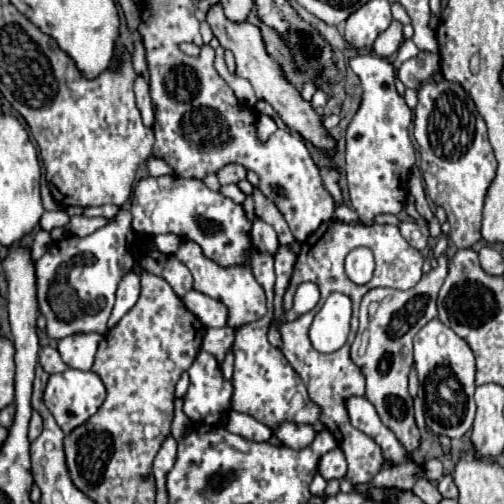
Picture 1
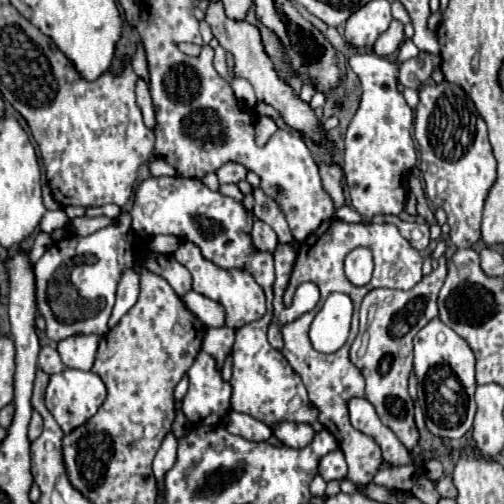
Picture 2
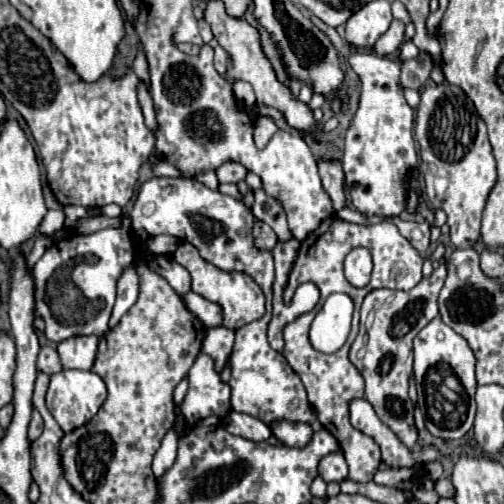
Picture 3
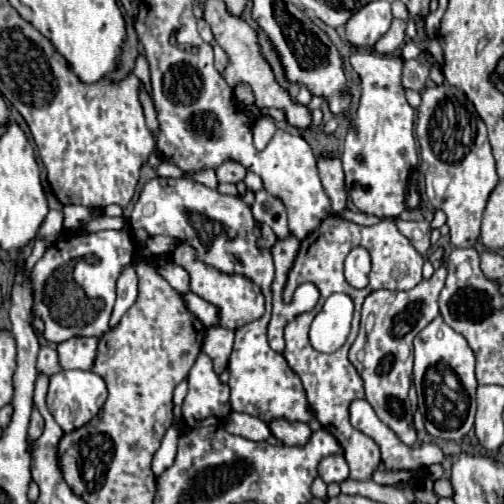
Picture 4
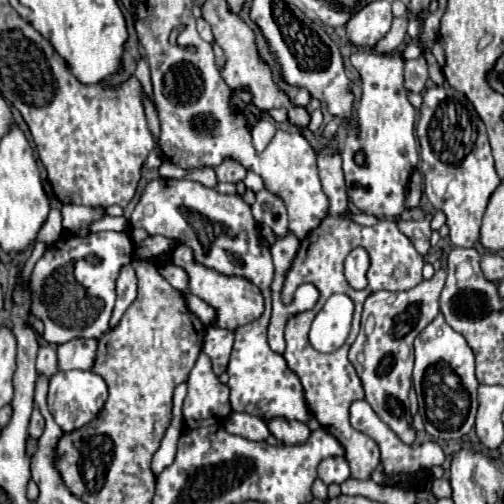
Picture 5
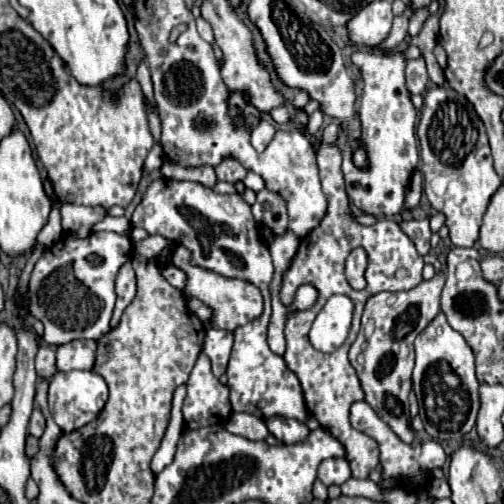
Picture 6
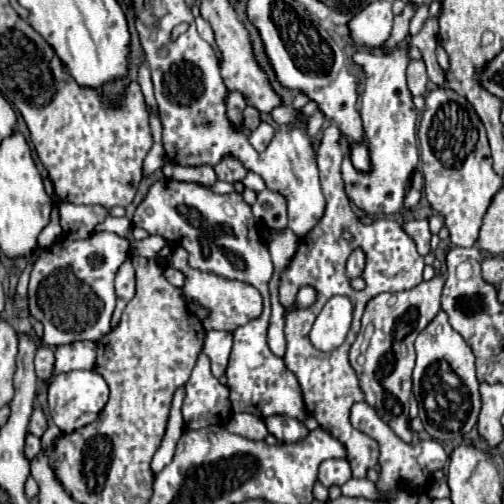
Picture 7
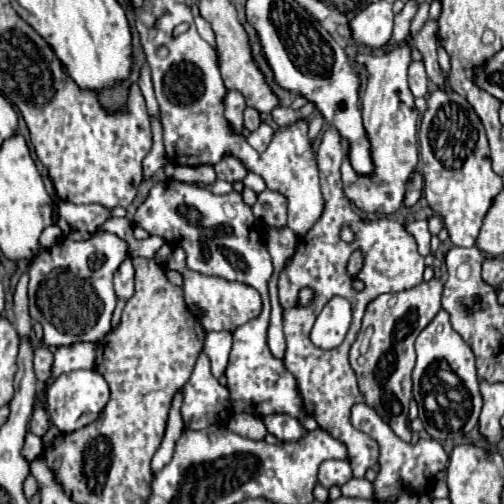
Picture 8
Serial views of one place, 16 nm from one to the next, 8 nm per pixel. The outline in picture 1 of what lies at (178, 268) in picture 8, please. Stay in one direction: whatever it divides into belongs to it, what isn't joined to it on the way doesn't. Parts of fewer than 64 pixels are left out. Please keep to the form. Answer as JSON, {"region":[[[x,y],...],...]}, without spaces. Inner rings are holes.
{"region":[[[184,242],[174,256],[192,272],[196,292],[202,292],[214,300],[220,300],[226,306],[226,310],[228,310],[226,322],[230,328],[240,328],[240,326],[260,320],[260,316],[264,316],[266,296],[264,296],[264,290],[260,288],[260,284],[256,284],[252,272],[248,272],[248,268],[220,268],[218,264],[212,264],[212,260],[208,260],[200,252],[198,244],[192,244],[192,242]]]}

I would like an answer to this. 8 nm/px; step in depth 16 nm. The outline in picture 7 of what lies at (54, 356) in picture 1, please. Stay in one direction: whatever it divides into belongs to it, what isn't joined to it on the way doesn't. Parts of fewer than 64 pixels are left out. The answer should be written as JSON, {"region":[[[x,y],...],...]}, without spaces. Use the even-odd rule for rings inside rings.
{"region":[[[38,346],[36,358],[34,358],[34,368],[36,368],[36,376],[40,382],[44,382],[52,376],[52,366],[54,366],[54,352],[48,346]]]}

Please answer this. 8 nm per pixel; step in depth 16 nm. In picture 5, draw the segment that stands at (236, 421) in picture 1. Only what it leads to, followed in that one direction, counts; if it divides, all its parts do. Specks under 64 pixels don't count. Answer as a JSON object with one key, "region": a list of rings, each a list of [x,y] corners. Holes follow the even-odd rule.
{"region":[[[238,412],[230,414],[226,422],[226,430],[230,434],[238,434],[248,440],[266,440],[270,436],[270,430],[262,418],[252,414],[238,414]]]}

